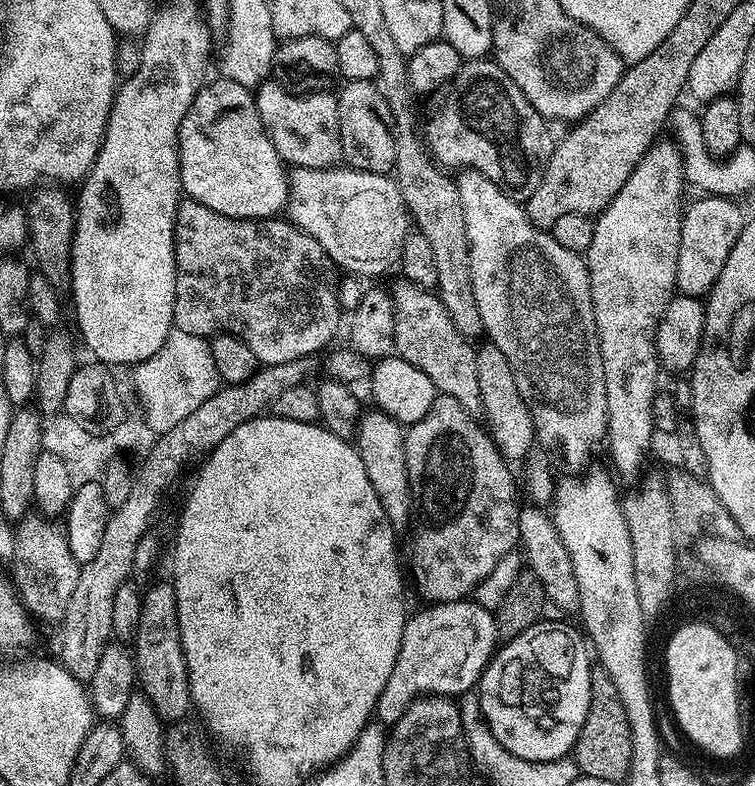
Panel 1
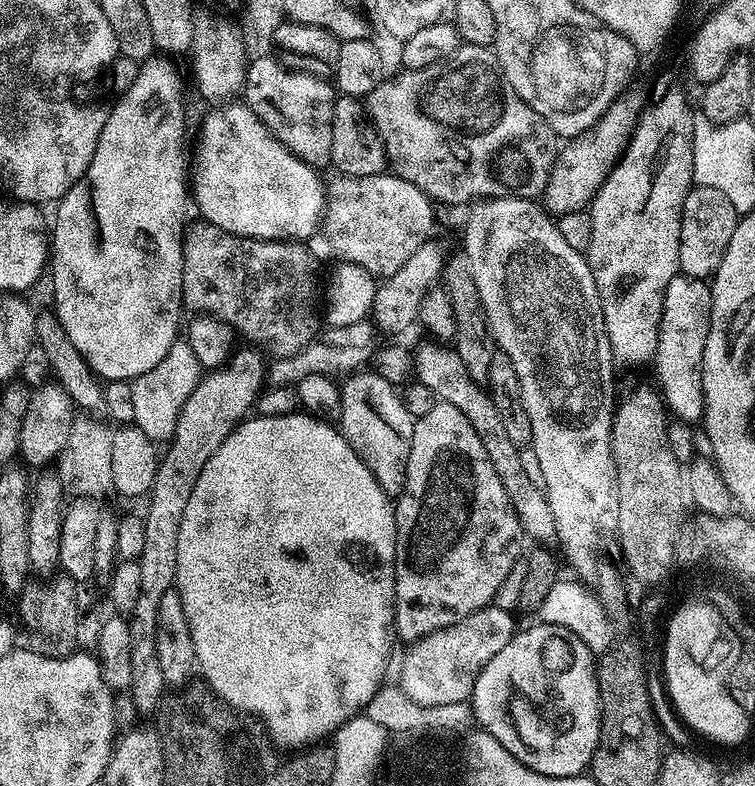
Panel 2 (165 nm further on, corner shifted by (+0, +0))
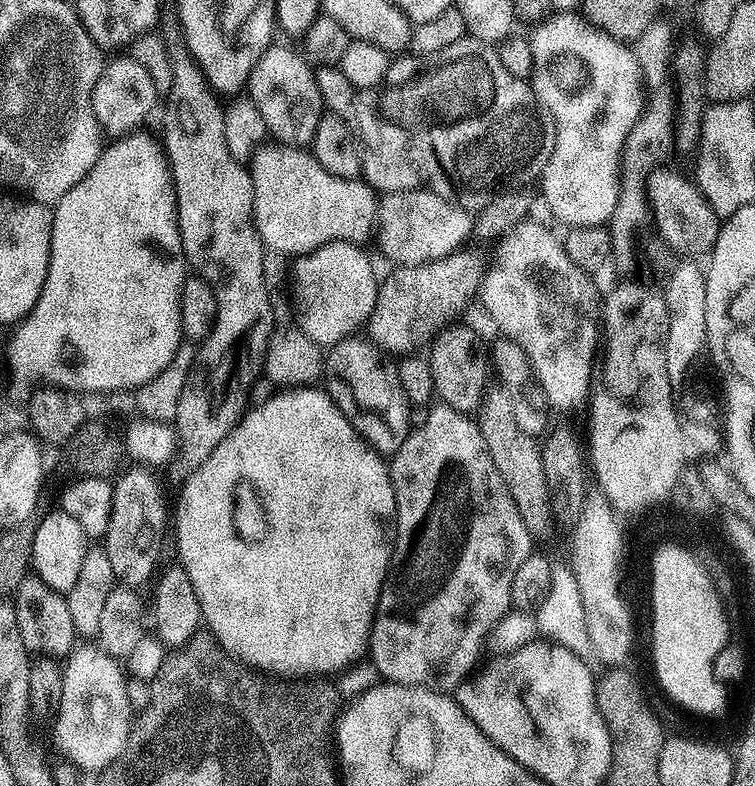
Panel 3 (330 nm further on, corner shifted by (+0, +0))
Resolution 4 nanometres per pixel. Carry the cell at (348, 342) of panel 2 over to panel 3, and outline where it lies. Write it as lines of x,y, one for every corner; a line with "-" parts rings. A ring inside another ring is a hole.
454,251
448,256
443,256
441,260
435,260
429,264
419,264
409,268
393,267
391,269
393,272
385,280
383,277
376,289
374,310
370,314
366,325
367,339
388,354
393,354
392,352
396,352
395,354
412,354
420,350
420,347
423,349
425,346
431,345
438,333
453,323
459,317
456,315
471,300
474,300
474,297
480,291
480,282
484,275
485,265
482,260
480,264
479,258
474,253
464,251

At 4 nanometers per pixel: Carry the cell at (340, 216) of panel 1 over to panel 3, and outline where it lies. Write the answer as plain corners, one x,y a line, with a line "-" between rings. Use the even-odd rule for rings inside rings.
409,190
406,192
389,192
381,195
376,209
374,240
380,243
380,252
396,266
409,268
419,264
429,264
441,260
461,247
464,239
472,233
473,213
469,209
451,204
446,198
427,190

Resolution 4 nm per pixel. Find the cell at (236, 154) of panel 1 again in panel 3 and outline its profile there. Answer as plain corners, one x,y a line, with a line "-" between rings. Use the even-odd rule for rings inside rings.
265,142
252,153
250,171
254,186
252,223
256,225
256,232
269,253
281,252
284,256
299,258
335,240
363,245
364,239
373,235
378,207
377,193
363,179
347,180
326,174
326,170
318,166
311,151
291,148
289,144
279,142

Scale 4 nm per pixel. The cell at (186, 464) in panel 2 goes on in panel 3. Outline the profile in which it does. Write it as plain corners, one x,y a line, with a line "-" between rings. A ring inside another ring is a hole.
168,20
162,29
164,44
170,56
170,90
164,104
164,136
162,147
168,157
168,169
172,172
172,189
176,192
176,217
182,238
182,250
189,269
199,279
206,281
214,290
216,321
212,333
196,348
196,359
188,373
186,386
182,386
182,398
178,398
178,414
174,421
176,453
174,465
187,478
195,468
202,466
214,446
234,430
249,407
249,396
256,380
264,370
268,343
277,327
272,313
272,300
264,289
264,256
266,249
252,223
254,186
251,171
230,154
226,147
226,122
221,97
206,82
196,60
188,53
179,23

